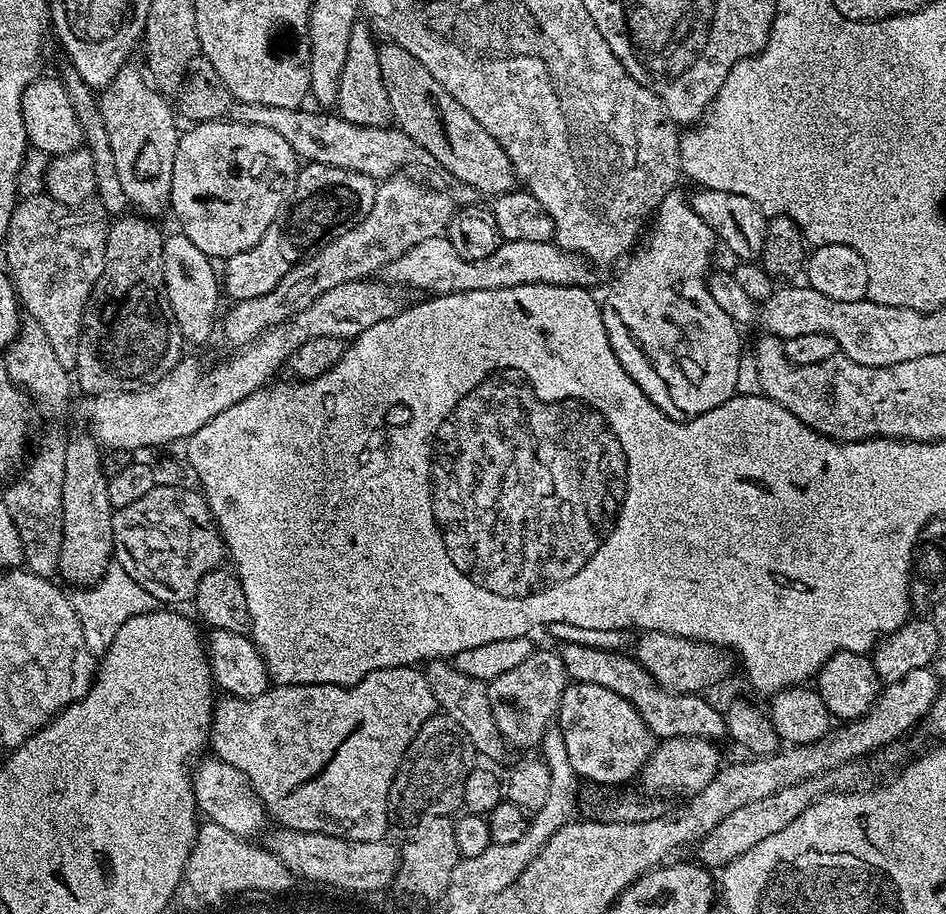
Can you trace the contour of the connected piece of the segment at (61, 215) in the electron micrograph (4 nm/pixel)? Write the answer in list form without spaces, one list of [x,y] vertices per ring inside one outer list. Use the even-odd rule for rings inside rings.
[[[28,194],[28,197],[21,199],[16,205],[16,209],[12,212],[10,218],[10,226],[6,238],[2,241],[2,248],[4,248],[4,256],[8,259],[6,265],[7,271],[12,278],[12,284],[16,288],[16,294],[20,298],[20,303],[27,315],[38,322],[38,326],[42,326],[42,330],[46,330],[46,338],[50,338],[50,347],[54,349],[54,354],[58,358],[58,362],[62,362],[62,366],[69,370],[75,369],[78,362],[78,346],[82,338],[82,330],[84,329],[84,312],[88,309],[88,300],[92,297],[94,286],[98,282],[98,278],[104,269],[106,262],[106,238],[108,237],[109,221],[99,220],[96,216],[80,216],[84,214],[77,214],[73,209],[67,208],[65,204],[57,204],[47,194]]]

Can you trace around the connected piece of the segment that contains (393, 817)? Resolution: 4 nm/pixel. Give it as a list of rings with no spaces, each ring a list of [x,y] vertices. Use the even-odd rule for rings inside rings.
[[[443,714],[431,716],[410,742],[390,786],[388,819],[391,827],[415,829],[435,816],[452,816],[457,811],[455,808],[463,805],[466,778],[477,760],[476,747],[458,722]]]

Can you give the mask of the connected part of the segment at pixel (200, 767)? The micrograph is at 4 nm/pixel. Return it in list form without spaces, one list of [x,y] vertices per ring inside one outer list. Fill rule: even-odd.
[[[208,754],[197,759],[191,774],[197,809],[203,815],[205,812],[208,815],[205,817],[211,823],[230,830],[230,834],[245,838],[255,837],[255,832],[262,831],[264,823],[269,823],[270,817],[264,811],[264,805],[254,794],[246,776],[234,766],[222,762],[215,754]]]

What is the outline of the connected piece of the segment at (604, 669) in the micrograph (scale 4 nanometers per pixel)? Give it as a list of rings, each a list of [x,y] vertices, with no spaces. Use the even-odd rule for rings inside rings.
[[[569,639],[558,648],[562,666],[568,671],[569,681],[578,684],[598,684],[622,694],[642,714],[643,721],[653,736],[663,740],[672,737],[700,737],[720,740],[727,735],[724,713],[712,706],[699,693],[668,692],[657,684],[653,676],[631,655],[620,650],[595,648]]]

